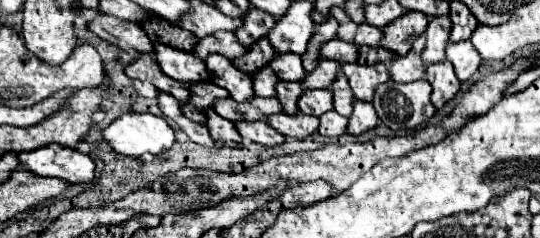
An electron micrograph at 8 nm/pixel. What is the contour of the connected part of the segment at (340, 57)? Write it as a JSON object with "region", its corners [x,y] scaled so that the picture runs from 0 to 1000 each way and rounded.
{"region":[[[626,160],[596,185],[596,210],[593,210],[593,235],[596,244],[607,244],[607,252],[622,252],[622,261],[659,261],[663,244],[663,193],[656,185],[644,185],[644,176],[630,176]]]}

